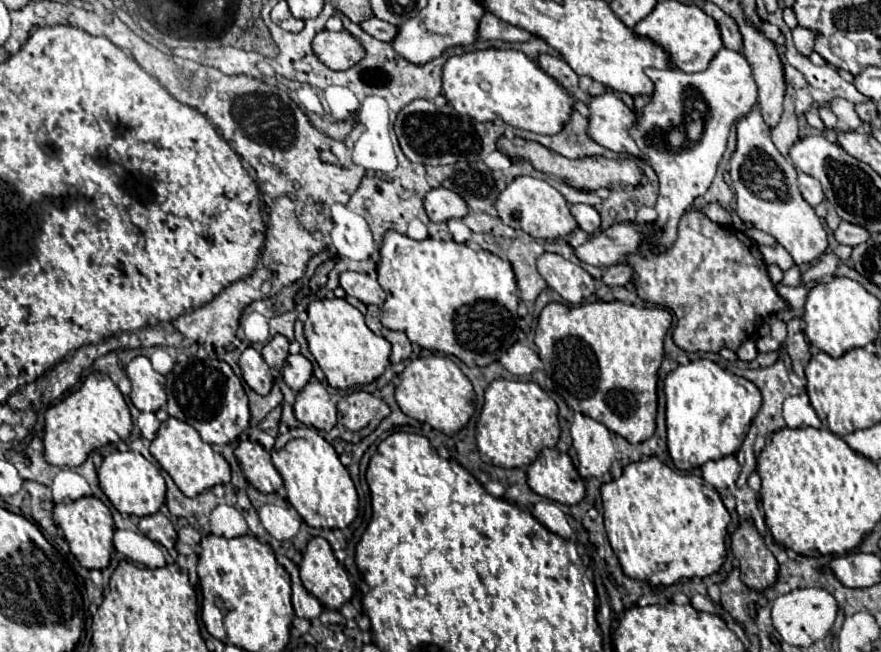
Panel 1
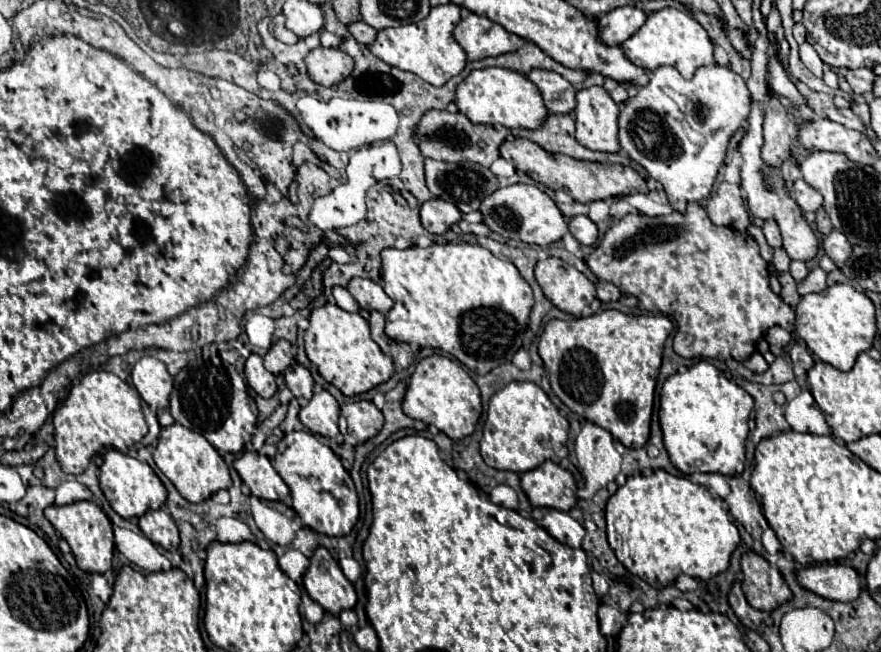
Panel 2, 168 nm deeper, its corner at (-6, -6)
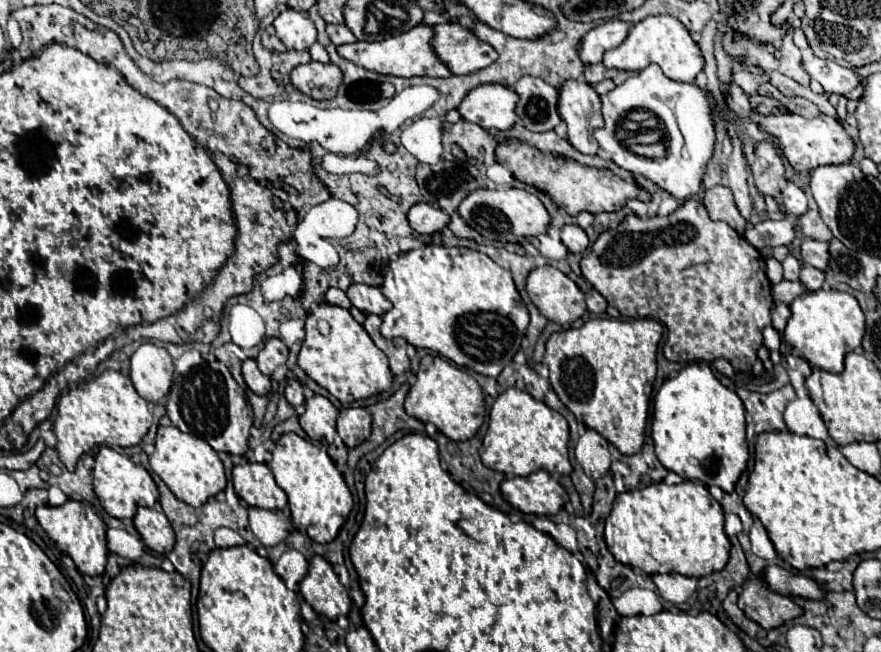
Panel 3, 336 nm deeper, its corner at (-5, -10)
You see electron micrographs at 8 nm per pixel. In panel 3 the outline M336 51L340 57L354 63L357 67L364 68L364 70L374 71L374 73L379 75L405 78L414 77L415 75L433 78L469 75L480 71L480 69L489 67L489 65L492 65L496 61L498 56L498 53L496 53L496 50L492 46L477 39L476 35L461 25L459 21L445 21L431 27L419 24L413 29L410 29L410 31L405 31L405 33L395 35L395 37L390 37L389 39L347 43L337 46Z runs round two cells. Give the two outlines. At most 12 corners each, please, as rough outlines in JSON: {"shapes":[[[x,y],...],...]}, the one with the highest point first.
{"shapes":[[[459,21],[433,25],[433,54],[452,75],[496,61]],[[432,26],[337,46],[379,75],[451,77],[430,46]]]}

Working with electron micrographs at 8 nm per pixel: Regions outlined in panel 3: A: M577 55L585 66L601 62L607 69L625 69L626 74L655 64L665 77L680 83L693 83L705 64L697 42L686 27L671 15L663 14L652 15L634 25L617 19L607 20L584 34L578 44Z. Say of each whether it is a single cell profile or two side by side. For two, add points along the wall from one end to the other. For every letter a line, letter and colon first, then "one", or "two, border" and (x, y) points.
A: two, border (631, 25), (627, 35), (619, 45), (608, 50), (602, 56), (602, 61)

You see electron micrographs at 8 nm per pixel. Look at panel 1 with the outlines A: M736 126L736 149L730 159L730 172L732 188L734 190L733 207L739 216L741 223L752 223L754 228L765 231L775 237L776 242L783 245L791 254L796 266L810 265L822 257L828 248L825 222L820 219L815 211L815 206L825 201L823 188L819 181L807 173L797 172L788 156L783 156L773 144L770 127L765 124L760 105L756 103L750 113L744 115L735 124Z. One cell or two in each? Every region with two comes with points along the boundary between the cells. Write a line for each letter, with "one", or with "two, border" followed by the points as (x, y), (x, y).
A: two, border (798, 172), (796, 176), (797, 188), (801, 196), (813, 208)

